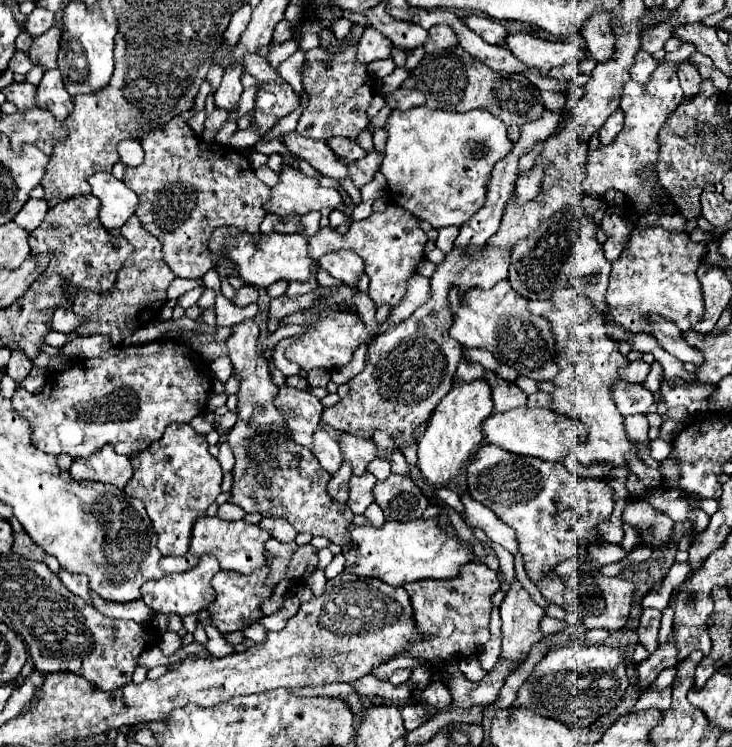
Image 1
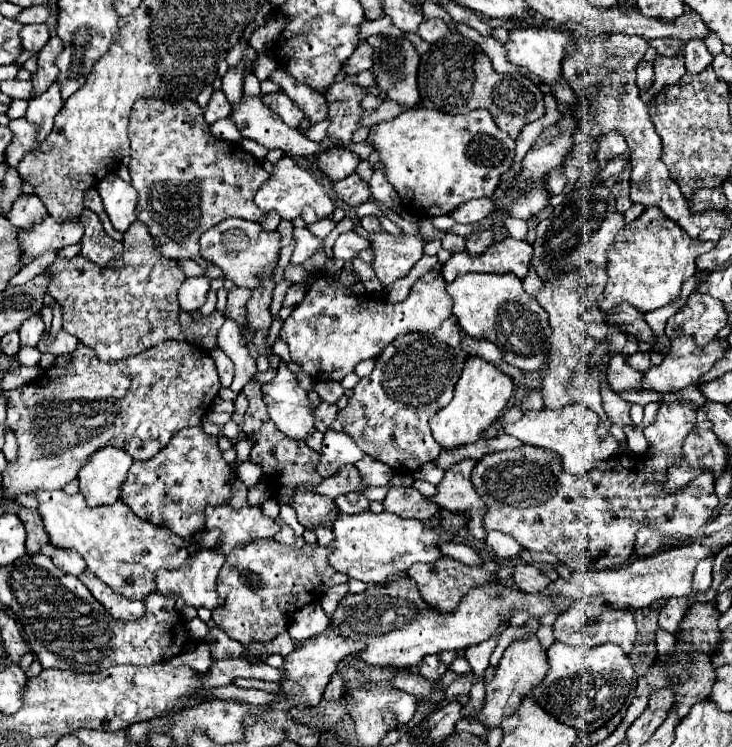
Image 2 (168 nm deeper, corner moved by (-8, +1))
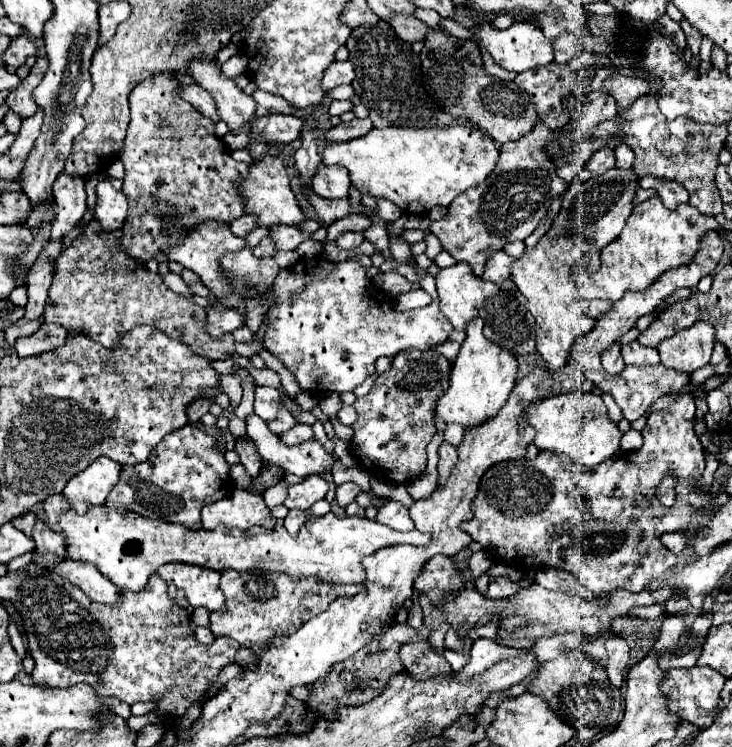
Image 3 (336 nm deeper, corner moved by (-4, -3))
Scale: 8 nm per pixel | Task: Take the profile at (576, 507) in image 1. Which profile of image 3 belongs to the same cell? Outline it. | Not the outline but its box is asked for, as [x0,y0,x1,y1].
[461,393,713,597]

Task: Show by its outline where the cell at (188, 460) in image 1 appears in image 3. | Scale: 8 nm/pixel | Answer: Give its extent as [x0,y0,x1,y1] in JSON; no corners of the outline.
[105,425,229,529]

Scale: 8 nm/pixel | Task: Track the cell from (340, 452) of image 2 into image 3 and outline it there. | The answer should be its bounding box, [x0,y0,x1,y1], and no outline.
[247,413,333,477]

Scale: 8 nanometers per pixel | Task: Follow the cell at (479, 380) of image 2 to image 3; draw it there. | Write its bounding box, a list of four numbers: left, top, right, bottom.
[437,319,519,427]

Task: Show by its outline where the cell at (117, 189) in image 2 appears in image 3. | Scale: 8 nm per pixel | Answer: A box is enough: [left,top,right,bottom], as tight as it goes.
[93,179,127,231]

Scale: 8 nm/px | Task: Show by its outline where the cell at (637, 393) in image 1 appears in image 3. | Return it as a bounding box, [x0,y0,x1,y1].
[601,343,625,373]

